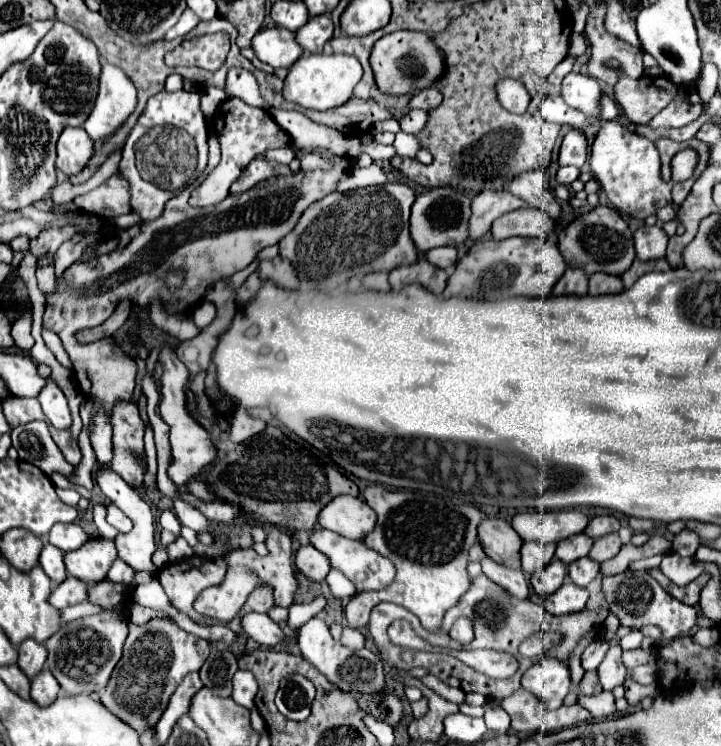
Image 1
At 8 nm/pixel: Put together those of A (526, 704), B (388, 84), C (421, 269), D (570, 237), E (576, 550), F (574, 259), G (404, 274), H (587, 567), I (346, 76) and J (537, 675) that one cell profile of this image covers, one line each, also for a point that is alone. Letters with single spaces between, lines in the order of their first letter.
A
B
C G
D F
E
H
I
J

